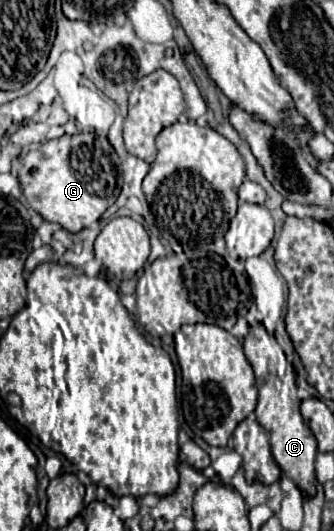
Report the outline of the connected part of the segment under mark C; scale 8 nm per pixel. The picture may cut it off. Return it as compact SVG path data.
M263 324L251 326L249 334L243 340L243 348L245 348L247 360L251 362L251 366L255 370L255 378L259 382L259 400L257 400L255 416L257 416L257 422L261 426L265 426L271 434L269 442L271 442L273 458L279 464L279 468L283 470L283 474L289 476L291 480L295 480L303 492L315 494L317 480L315 480L313 462L317 456L317 442L299 412L301 400L295 394L293 366L285 358L285 352L275 342L275 338L263 328Z

